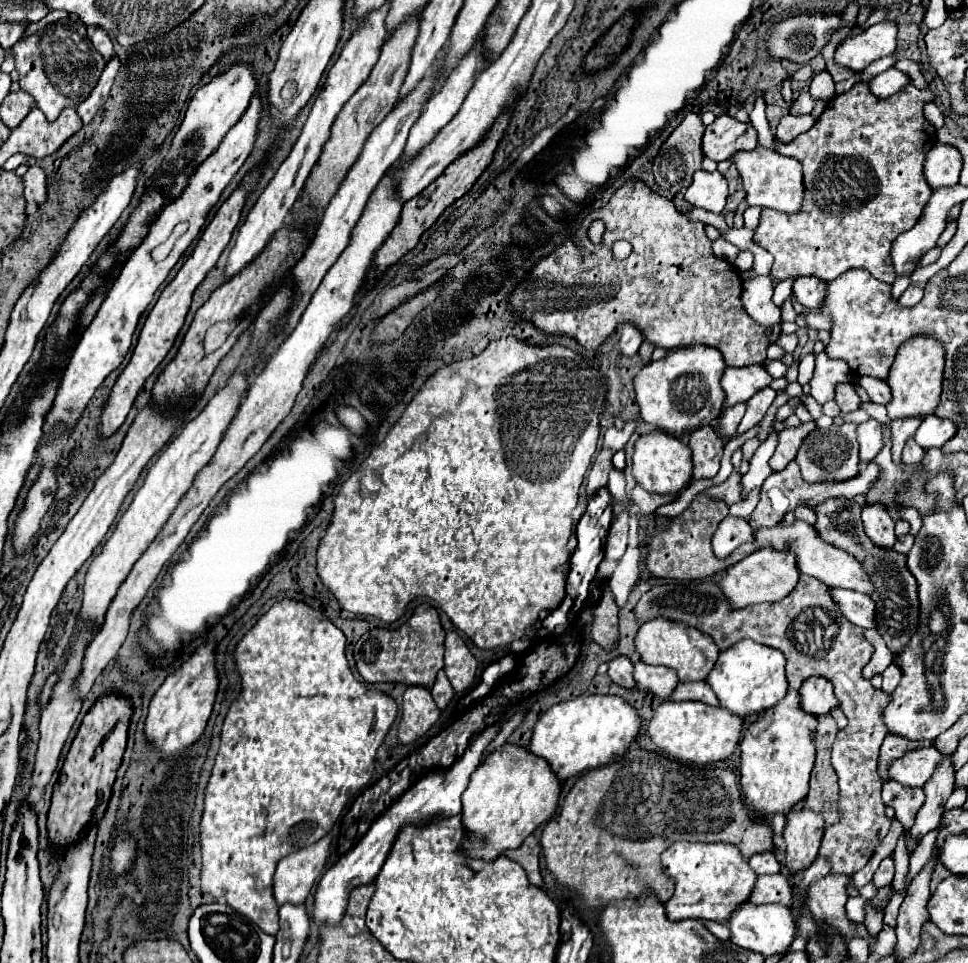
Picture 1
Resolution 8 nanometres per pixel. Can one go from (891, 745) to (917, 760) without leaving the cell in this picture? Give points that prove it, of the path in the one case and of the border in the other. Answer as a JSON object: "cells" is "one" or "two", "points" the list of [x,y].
{"cells":"two","points":[[892,779],[889,768],[895,760],[903,759],[907,752],[931,747],[932,745]]}

